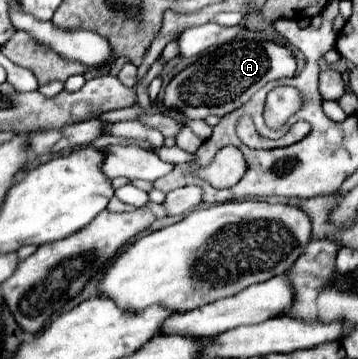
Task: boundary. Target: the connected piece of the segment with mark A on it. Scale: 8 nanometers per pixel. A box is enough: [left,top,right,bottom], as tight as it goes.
[163,39,297,119]

